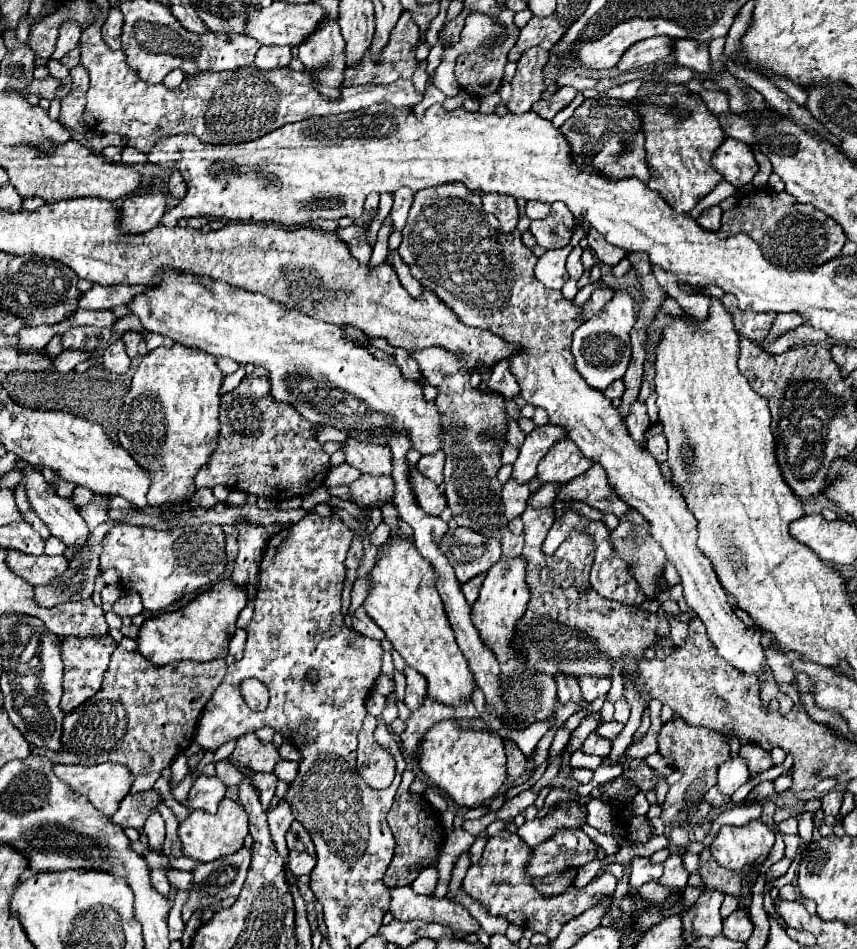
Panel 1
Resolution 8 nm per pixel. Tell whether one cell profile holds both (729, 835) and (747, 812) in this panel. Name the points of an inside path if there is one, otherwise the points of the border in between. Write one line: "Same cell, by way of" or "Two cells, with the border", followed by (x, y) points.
Two cells, with the border (709, 849), (709, 845), (722, 826), (746, 825), (752, 820), (760, 819)

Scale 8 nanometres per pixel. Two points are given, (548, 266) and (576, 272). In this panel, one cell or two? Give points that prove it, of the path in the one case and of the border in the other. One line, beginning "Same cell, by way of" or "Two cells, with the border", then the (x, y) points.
Two cells, with the border (569, 278), (568, 271), (566, 270), (566, 262), (568, 256), (572, 253), (573, 247)

